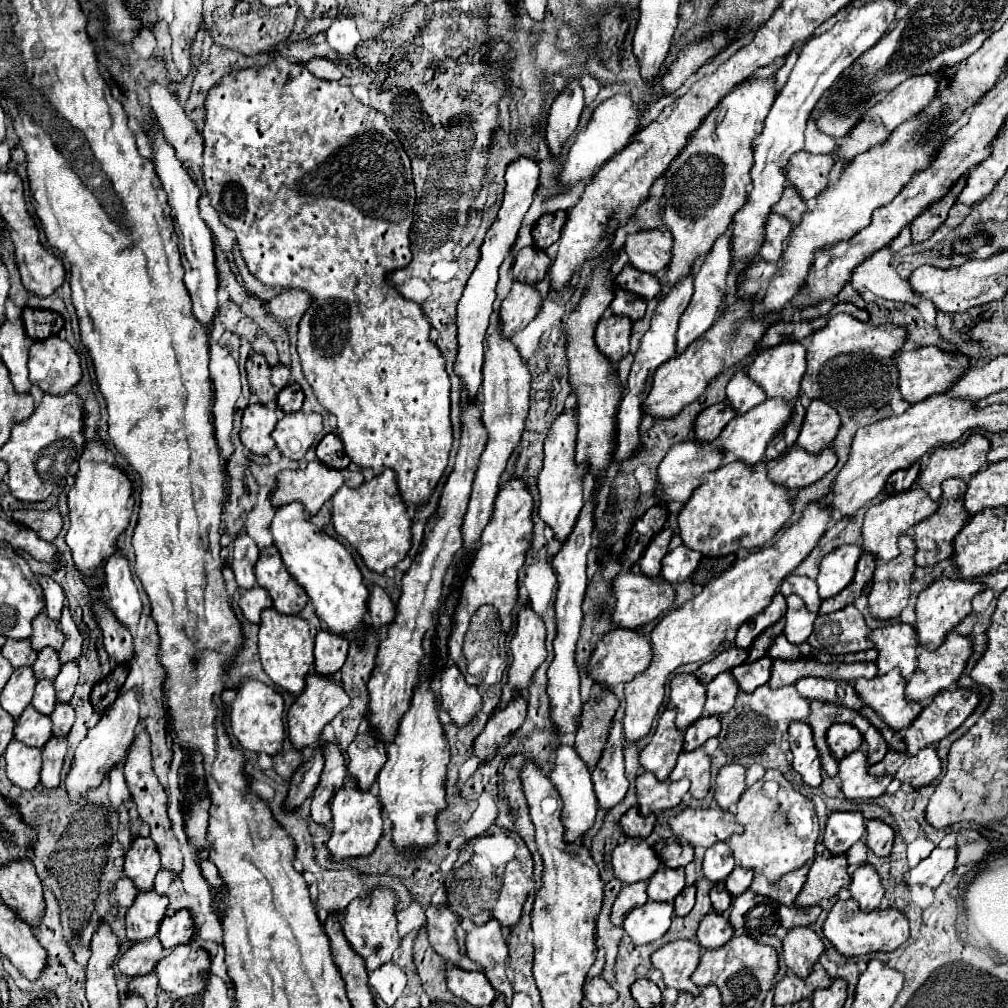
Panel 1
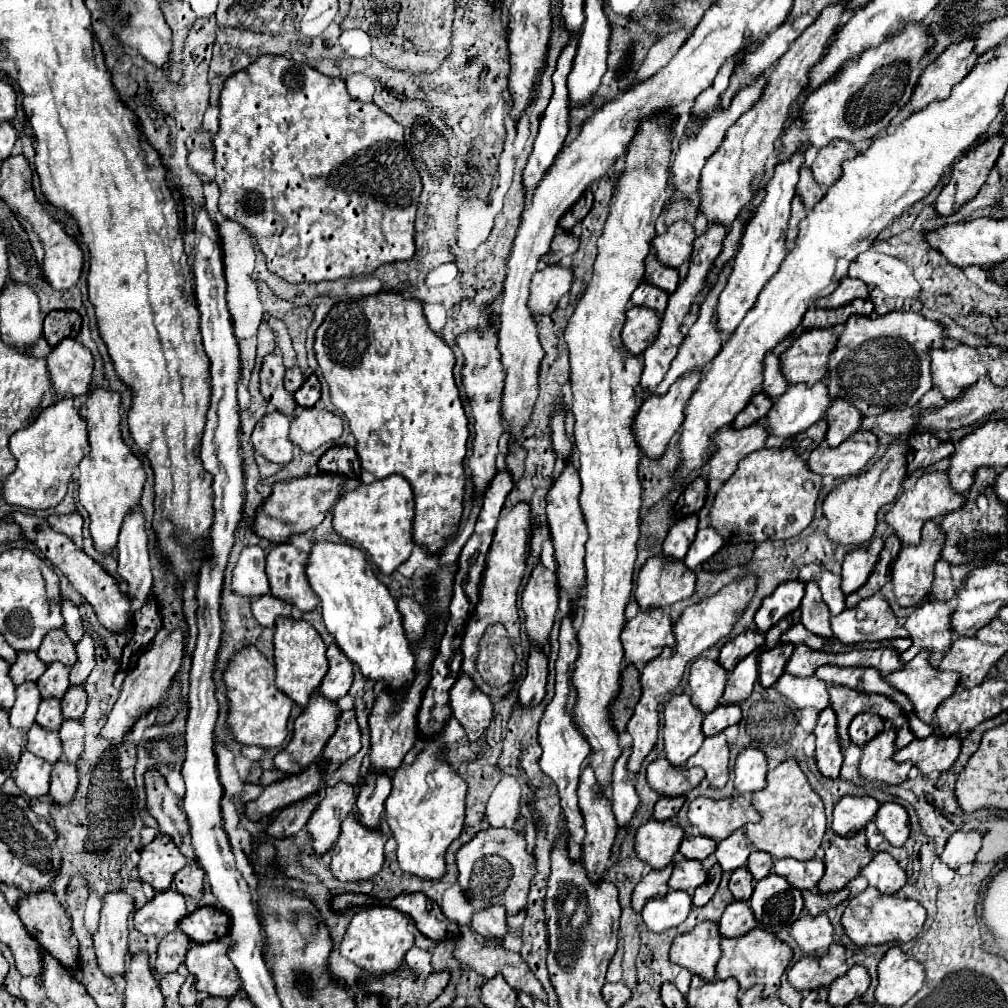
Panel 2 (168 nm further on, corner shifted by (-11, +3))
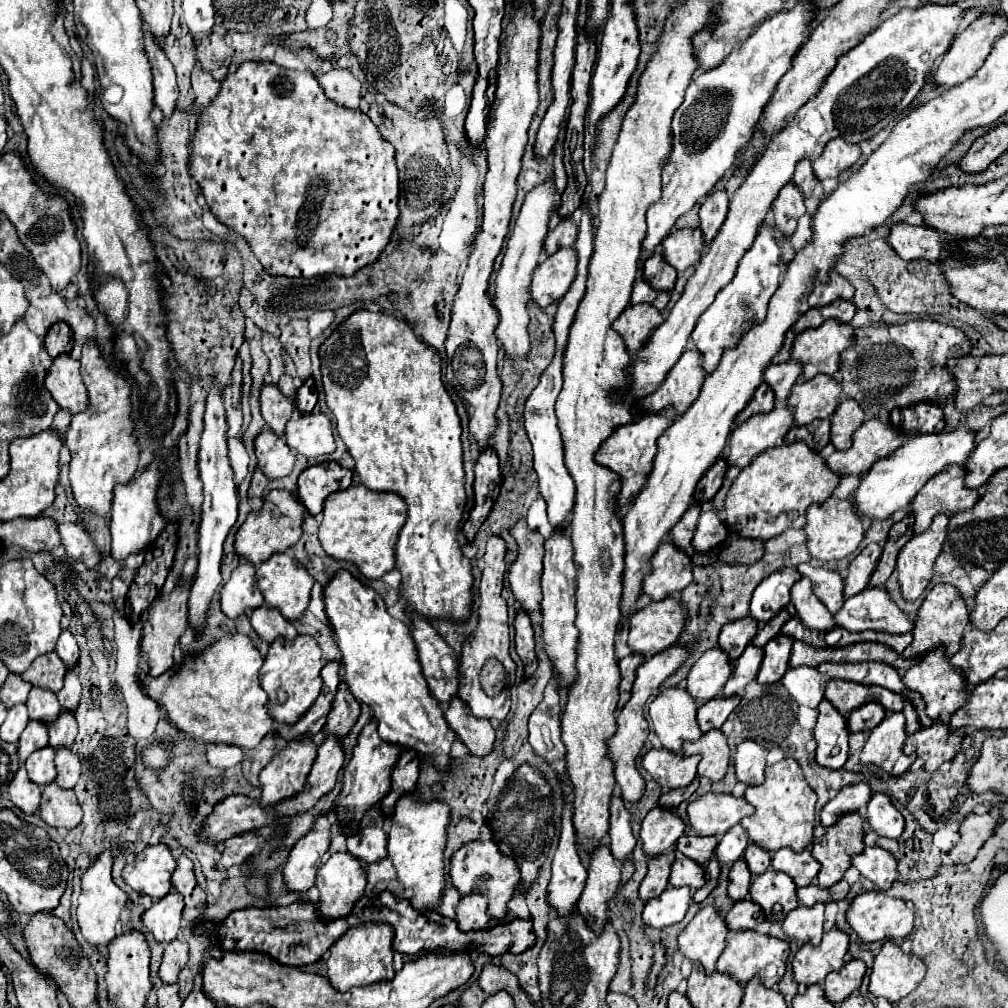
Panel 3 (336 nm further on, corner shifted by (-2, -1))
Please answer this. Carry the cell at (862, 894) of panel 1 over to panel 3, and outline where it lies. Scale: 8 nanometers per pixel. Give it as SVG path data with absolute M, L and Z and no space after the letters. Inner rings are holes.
M878 846L864 848L862 854L852 858L852 866L856 866L858 872L870 882L874 882L880 890L888 890L898 874L896 860L892 858L892 854Z

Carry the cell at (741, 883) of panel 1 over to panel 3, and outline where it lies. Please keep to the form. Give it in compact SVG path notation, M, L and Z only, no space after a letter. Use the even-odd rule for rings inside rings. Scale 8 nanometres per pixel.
M750 844L750 846L746 848L744 860L746 860L750 872L756 874L756 876L762 874L762 872L766 872L766 870L770 868L770 854L768 854L764 848L756 846L756 844Z

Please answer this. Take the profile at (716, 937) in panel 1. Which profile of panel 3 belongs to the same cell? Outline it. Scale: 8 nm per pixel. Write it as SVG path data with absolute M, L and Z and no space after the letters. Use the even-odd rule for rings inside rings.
M742 900L734 902L724 920L730 930L754 930L764 920L764 916L752 900Z

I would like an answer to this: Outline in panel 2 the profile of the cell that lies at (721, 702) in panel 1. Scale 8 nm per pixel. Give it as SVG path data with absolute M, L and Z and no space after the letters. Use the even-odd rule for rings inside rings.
M759 650L743 658L735 670L729 672L727 688L723 692L723 704L739 704L747 700L759 678Z

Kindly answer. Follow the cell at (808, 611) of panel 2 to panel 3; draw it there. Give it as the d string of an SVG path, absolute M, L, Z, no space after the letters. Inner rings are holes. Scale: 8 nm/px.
M800 578L792 586L790 596L792 596L790 602L794 604L802 624L806 624L806 628L816 630L816 632L834 630L834 626L824 626L824 624L834 624L834 620L832 620L832 614L828 612L828 608L814 596L812 584L810 584L808 578Z

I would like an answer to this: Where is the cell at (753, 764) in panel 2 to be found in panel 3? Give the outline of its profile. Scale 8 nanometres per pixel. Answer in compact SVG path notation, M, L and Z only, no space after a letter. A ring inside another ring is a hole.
M744 740L738 744L734 754L734 770L736 778L748 786L762 784L764 780L764 762L766 762L768 750L758 746L752 740Z

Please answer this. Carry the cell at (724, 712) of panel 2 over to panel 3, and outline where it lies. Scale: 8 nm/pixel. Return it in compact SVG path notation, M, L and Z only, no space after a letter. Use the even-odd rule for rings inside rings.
M732 696L732 698L712 698L706 704L702 704L698 708L698 726L702 732L708 732L712 728L720 728L728 716L732 714L732 710L738 706L740 698Z

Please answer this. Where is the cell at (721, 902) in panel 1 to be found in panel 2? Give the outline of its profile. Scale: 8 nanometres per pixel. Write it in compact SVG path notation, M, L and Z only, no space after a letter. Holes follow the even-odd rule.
M739 868L731 874L731 882L729 882L729 888L735 896L735 900L749 900L751 894L753 894L753 876L747 868Z

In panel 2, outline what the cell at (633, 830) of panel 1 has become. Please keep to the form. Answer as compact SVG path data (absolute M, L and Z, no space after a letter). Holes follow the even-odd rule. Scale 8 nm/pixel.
M663 796L663 798L655 804L653 818L657 818L657 820L669 820L669 818L675 818L677 812L681 810L683 802L685 802L685 796Z

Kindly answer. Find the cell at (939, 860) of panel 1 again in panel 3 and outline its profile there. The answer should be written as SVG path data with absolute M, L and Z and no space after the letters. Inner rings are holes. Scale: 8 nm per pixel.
M968 814L962 822L958 844L954 844L954 848L946 854L946 860L956 866L966 866L970 860L974 860L976 852L992 836L996 822L998 818L994 818L992 814Z

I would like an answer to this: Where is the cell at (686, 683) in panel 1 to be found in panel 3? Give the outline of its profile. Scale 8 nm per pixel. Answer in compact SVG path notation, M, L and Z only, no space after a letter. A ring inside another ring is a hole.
M720 648L706 650L690 668L686 678L686 690L698 704L704 704L722 692L726 680L730 678L730 672L730 660Z

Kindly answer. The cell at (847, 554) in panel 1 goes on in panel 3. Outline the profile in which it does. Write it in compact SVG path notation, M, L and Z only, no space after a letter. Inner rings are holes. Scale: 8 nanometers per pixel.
M868 544L848 566L848 576L844 578L844 598L850 598L858 592L862 592L870 580L872 570L876 568L876 562L882 554L880 544Z

